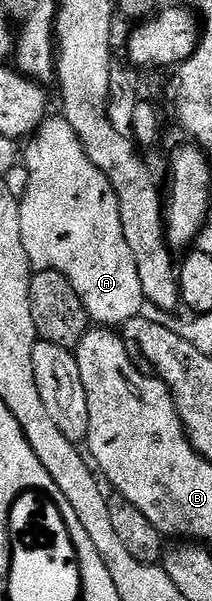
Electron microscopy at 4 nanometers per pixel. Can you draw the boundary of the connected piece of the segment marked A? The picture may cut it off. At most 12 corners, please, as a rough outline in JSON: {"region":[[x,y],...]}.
{"region":[[74,127],[27,142],[19,198],[33,270],[90,321],[146,305],[118,195]]}

